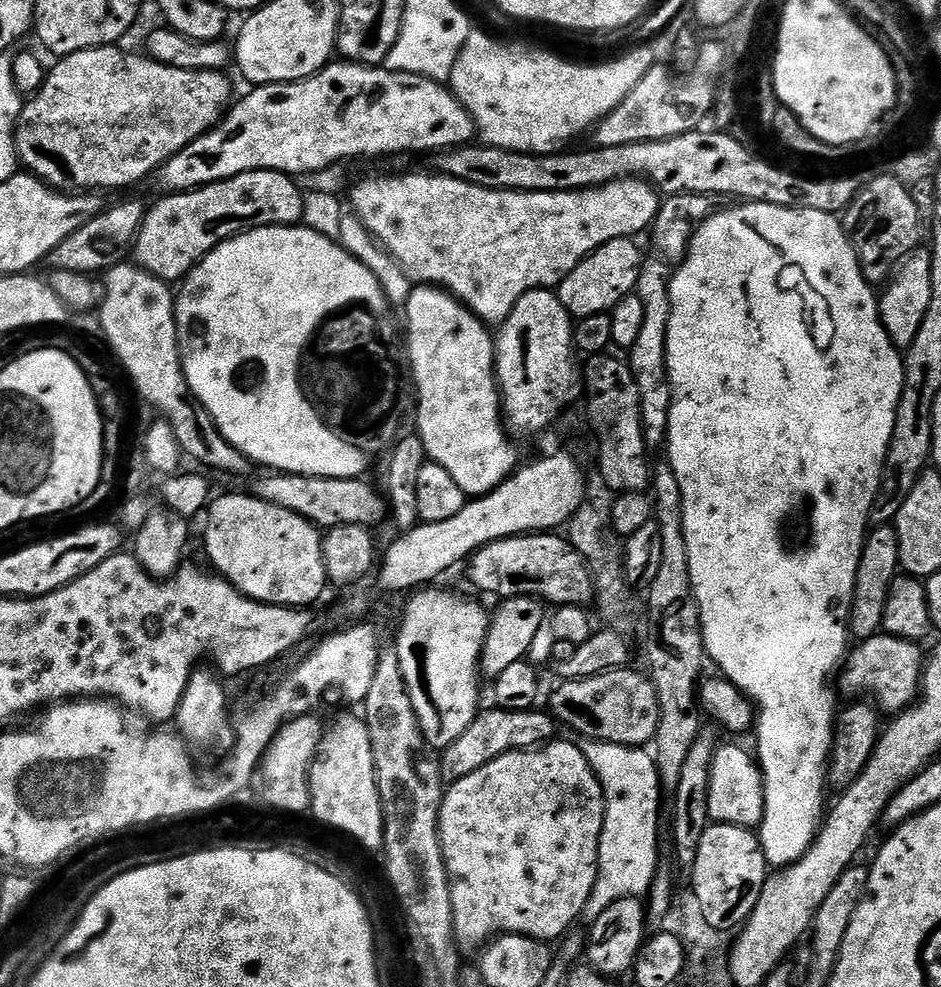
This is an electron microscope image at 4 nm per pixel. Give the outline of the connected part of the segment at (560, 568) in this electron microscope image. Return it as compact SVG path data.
M525 534L508 536L505 540L495 540L472 553L466 561L468 580L480 592L489 592L495 598L510 596L535 596L541 602L552 606L561 604L587 605L593 599L592 576L588 563L575 549L571 542L560 534Z

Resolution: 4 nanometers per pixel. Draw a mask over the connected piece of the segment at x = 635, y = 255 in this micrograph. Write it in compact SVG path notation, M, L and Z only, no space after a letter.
M632 238L606 242L600 248L595 248L564 275L558 285L558 295L569 316L579 318L599 312L611 313L612 307L622 302L622 298L635 293L642 263L636 242Z

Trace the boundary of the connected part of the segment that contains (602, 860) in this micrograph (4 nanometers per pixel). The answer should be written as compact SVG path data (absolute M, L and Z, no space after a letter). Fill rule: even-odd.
M576 736L574 743L582 750L604 791L604 825L600 831L596 881L582 911L583 919L591 922L606 910L606 906L622 898L647 897L648 888L658 871L656 826L660 822L662 785L651 751L591 740L585 736Z

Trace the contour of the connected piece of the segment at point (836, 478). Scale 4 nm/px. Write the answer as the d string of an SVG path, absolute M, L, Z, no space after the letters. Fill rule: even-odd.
M740 202L735 206L737 208L728 208L725 212L713 211L696 225L688 241L688 249L679 261L680 269L671 273L668 282L672 312L668 315L666 330L666 362L668 382L672 385L672 405L666 437L666 462L680 487L688 569L692 594L700 608L700 629L707 659L720 667L717 668L719 675L740 689L752 701L756 711L754 755L764 775L764 817L758 835L764 857L773 869L779 870L806 855L826 819L824 788L828 784L828 758L832 755L838 715L838 692L833 685L833 689L828 685L828 679L831 676L833 679L850 651L848 615L852 609L864 537L870 531L868 515L880 488L880 478L884 475L884 459L892 441L896 411L904 389L904 358L901 349L892 345L882 326L877 293L860 268L843 223L833 213L751 202ZM796 508L808 508L808 524L812 524L812 532L816 532L816 536L812 536L812 548L791 556L780 544L778 529L782 514L796 512Z

